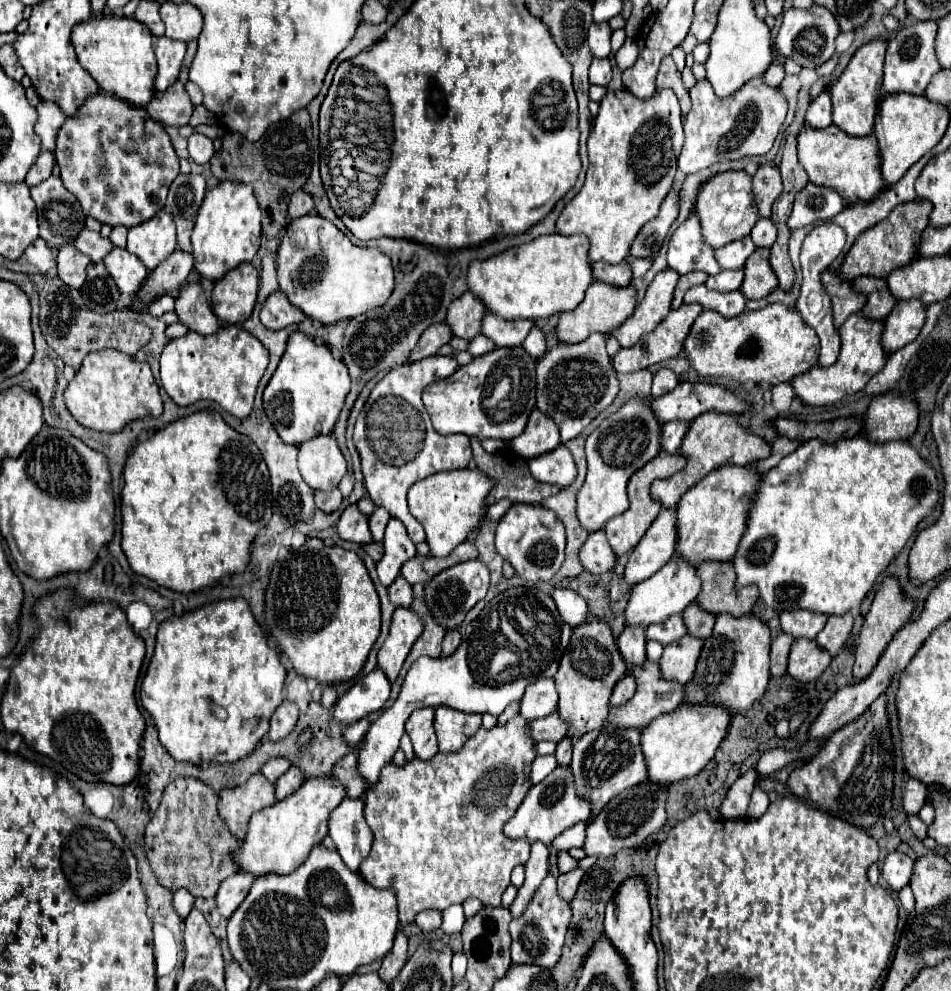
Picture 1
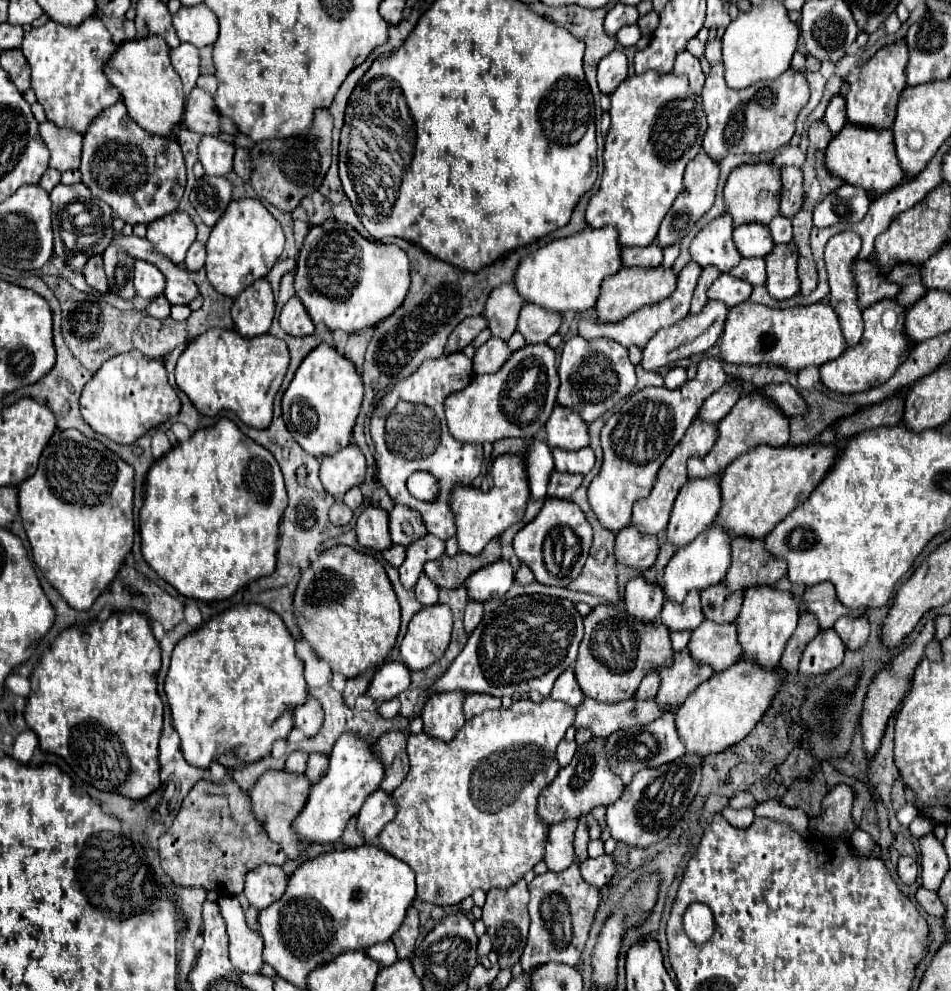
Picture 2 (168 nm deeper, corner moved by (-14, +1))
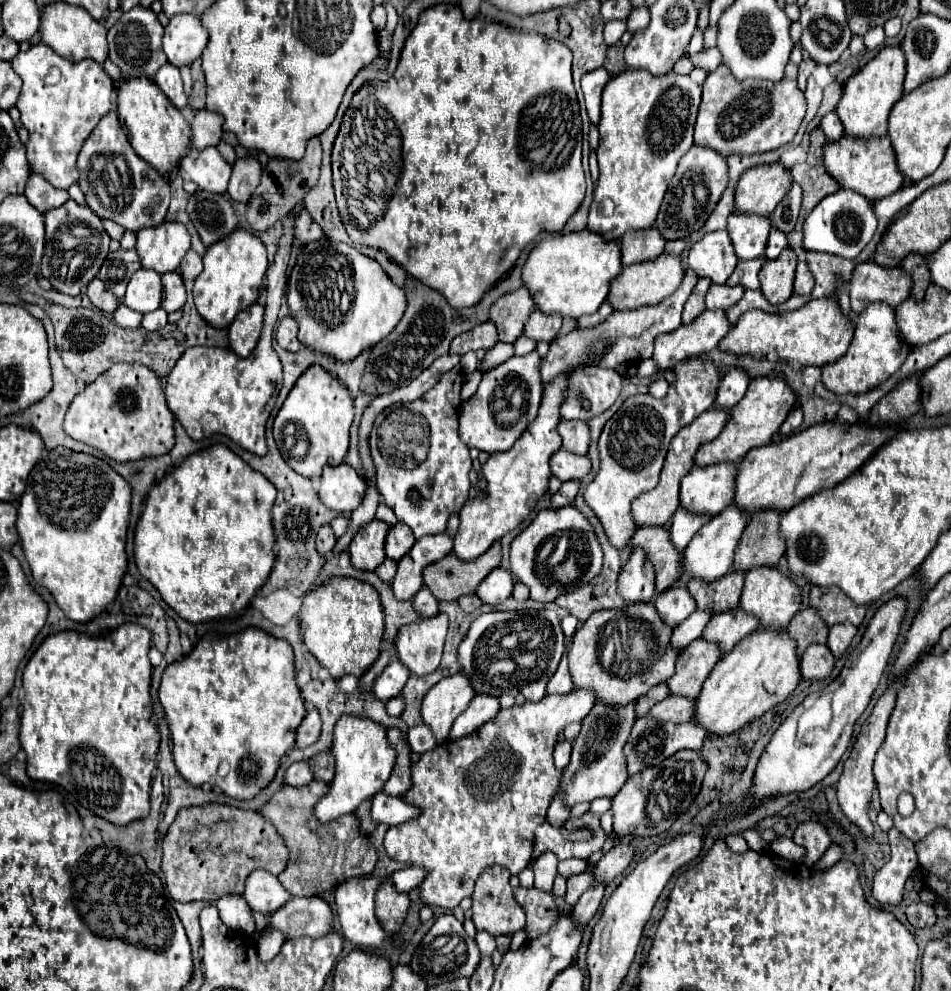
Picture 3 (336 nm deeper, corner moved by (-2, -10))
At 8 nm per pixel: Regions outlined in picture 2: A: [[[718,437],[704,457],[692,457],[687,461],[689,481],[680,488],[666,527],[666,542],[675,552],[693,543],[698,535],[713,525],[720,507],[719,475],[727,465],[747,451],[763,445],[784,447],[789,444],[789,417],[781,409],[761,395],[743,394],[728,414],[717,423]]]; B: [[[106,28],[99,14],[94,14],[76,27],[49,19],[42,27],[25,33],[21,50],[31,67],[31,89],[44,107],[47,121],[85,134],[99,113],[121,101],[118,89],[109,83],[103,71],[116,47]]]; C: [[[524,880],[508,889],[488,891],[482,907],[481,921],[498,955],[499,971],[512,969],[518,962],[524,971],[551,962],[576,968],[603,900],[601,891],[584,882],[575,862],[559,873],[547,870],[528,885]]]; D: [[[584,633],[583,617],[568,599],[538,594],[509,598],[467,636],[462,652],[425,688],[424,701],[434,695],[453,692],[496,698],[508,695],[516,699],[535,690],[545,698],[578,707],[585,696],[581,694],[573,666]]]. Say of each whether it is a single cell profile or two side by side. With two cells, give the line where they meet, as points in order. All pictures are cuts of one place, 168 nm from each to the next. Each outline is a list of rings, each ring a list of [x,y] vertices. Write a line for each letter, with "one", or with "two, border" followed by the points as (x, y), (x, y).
A: two, border (718, 476), (707, 476), (689, 480)
B: one
C: two, border (528, 885), (528, 934), (519, 962)
D: two, border (572, 668), (567, 668), (554, 681), (547, 694), (548, 696)

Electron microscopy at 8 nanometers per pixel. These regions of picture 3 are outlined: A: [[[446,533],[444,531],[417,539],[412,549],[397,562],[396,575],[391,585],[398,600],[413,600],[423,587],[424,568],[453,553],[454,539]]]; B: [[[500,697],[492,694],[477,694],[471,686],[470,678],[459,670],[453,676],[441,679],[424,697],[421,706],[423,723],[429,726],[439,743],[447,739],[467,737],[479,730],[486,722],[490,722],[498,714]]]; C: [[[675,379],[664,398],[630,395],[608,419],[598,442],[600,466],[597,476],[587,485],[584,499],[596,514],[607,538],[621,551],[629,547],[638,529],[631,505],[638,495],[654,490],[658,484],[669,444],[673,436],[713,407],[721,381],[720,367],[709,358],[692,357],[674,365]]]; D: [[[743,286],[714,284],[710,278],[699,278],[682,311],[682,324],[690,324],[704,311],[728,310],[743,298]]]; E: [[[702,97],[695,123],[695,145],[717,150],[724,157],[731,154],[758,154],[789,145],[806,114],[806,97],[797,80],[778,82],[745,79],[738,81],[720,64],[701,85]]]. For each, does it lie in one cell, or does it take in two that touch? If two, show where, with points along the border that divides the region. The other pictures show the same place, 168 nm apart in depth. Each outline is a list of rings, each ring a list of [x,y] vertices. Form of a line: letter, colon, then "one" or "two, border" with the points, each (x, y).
A: one
B: two, border (477, 695), (453, 720), (447, 735), (448, 738)
C: one
D: two, border (712, 283), (704, 296), (706, 309)
E: one

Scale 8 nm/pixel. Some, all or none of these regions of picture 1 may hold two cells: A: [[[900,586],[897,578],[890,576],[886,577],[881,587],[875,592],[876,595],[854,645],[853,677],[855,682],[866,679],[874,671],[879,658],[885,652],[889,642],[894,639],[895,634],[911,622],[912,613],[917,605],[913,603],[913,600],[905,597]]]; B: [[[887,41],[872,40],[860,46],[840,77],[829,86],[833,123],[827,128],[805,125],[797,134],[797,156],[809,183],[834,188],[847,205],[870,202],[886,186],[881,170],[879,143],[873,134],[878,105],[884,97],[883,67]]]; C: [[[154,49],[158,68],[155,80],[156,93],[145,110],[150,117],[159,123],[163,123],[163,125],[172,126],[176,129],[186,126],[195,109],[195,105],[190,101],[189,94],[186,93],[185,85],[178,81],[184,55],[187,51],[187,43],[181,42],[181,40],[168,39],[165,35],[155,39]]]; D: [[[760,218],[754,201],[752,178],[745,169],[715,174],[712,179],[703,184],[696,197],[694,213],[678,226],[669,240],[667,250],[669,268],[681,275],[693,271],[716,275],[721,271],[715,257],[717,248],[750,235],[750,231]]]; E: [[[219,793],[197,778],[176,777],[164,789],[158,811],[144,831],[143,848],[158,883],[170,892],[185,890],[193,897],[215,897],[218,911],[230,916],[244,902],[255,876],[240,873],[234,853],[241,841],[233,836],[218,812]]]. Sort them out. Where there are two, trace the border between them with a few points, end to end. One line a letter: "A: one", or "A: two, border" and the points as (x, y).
A: one
B: two, border (833, 124), (852, 135), (860, 136), (872, 133)
C: two, border (177, 81), (162, 94), (156, 92)
D: two, border (694, 211), (699, 218), (701, 236), (714, 251)
E: two, border (238, 872), (229, 875), (219, 885), (215, 896)

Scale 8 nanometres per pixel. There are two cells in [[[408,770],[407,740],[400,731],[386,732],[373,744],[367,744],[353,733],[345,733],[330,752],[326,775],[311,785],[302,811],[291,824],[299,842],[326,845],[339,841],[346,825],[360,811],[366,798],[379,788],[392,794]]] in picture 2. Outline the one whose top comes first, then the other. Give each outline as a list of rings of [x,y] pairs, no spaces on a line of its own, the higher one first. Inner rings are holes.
[[[400,731],[386,732],[373,743],[373,753],[377,759],[383,761],[385,769],[379,788],[392,794],[409,770],[407,740]]]
[[[353,733],[342,735],[330,752],[326,775],[311,785],[302,811],[291,824],[299,842],[326,845],[339,841],[346,825],[360,811],[366,798],[379,789],[384,771],[383,761],[374,756],[373,744],[367,744]]]

